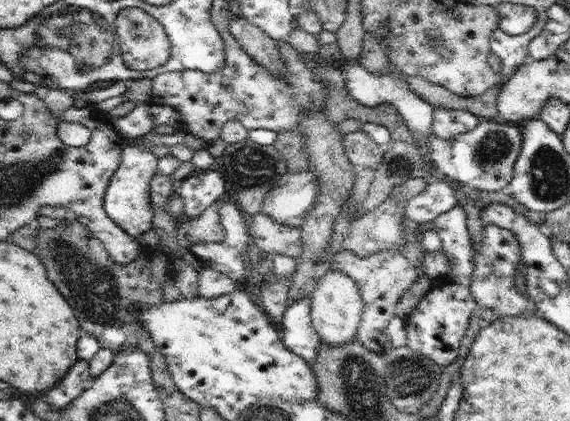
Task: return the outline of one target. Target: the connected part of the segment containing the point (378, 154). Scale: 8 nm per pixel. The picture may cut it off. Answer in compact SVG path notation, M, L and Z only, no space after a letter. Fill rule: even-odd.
M355 131L351 136L343 135L341 145L349 158L349 161L357 168L371 167L377 169L383 161L384 149L377 145L363 133Z

